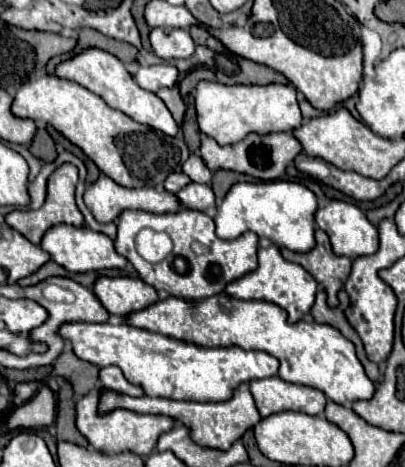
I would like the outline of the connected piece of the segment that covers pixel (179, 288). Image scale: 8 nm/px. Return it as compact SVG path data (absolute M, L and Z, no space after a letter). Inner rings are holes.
M179 209L177 213L167 213L167 215L157 215L149 211L123 211L117 221L115 249L119 255L127 257L131 265L137 269L139 277L145 283L153 285L157 291L163 289L173 297L201 301L213 295L221 295L227 283L255 271L259 237L253 231L247 231L233 241L219 239L215 235L213 219L203 211L193 211L193 209ZM145 227L151 227L155 231L165 231L173 239L173 253L165 261L151 265L137 253L135 237Z

